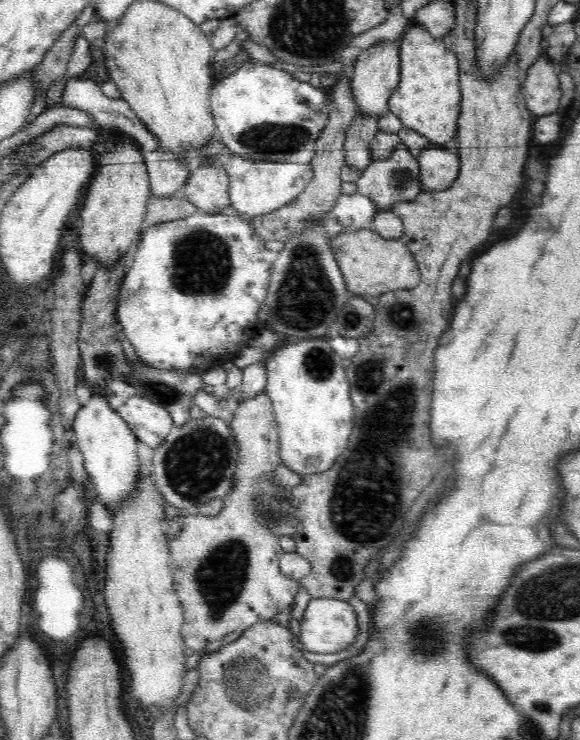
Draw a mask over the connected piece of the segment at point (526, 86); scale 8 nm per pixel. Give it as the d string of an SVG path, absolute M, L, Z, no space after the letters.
M546 54L527 68L521 93L528 110L534 115L561 111L561 90L556 66Z

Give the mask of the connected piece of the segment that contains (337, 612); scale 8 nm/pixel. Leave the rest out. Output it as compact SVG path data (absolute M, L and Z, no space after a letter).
M334 598L311 599L304 611L301 620L300 632L296 640L300 647L308 652L319 652L320 654L330 654L338 652L350 646L356 635L358 627L354 609L346 600L336 600Z

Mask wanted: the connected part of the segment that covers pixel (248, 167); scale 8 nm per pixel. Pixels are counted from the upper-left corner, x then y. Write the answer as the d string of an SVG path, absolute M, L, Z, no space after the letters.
M230 155L219 163L229 178L229 197L232 212L246 214L249 220L255 216L278 211L291 204L313 178L311 163L298 164L284 161L254 161L238 155Z

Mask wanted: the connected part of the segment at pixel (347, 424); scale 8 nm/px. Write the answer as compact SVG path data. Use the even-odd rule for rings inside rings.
M327 337L286 339L282 345L266 356L265 393L271 400L272 411L277 422L281 464L301 474L302 477L328 470L348 446L348 436L352 434L352 418L355 412L345 373L346 365L347 362L328 344Z

